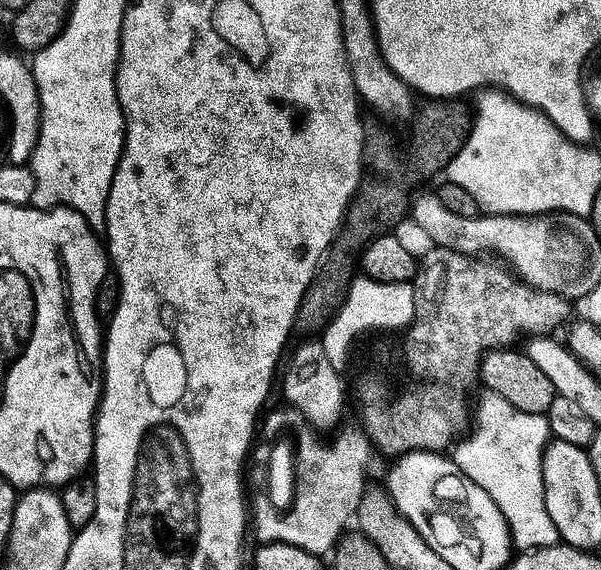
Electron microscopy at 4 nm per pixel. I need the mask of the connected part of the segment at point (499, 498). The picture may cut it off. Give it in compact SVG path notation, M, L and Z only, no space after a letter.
M495 397L493 403L495 405L487 405L480 411L475 434L454 446L455 466L495 500L520 550L551 549L560 544L561 538L553 519L542 511L537 480L543 470L544 453L553 437L546 416L524 415L503 397Z

